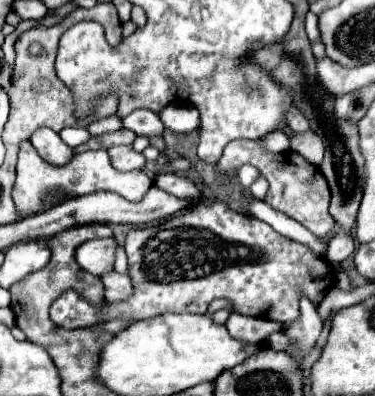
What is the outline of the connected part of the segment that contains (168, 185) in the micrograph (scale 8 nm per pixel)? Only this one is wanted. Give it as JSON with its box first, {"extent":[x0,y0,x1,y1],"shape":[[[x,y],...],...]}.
{"extent":[50,174,332,330],"shape":[[[160,174],[154,182],[168,194],[192,200],[192,210],[164,224],[128,232],[128,276],[134,286],[128,300],[92,304],[70,288],[56,298],[50,308],[50,318],[56,326],[76,330],[116,318],[152,318],[162,312],[206,314],[214,298],[232,300],[236,312],[246,316],[288,322],[298,316],[302,296],[318,304],[332,288],[330,264],[316,258],[308,246],[278,234],[272,226],[254,216],[242,216],[230,210],[218,200],[204,200],[194,182],[184,174]]]}

